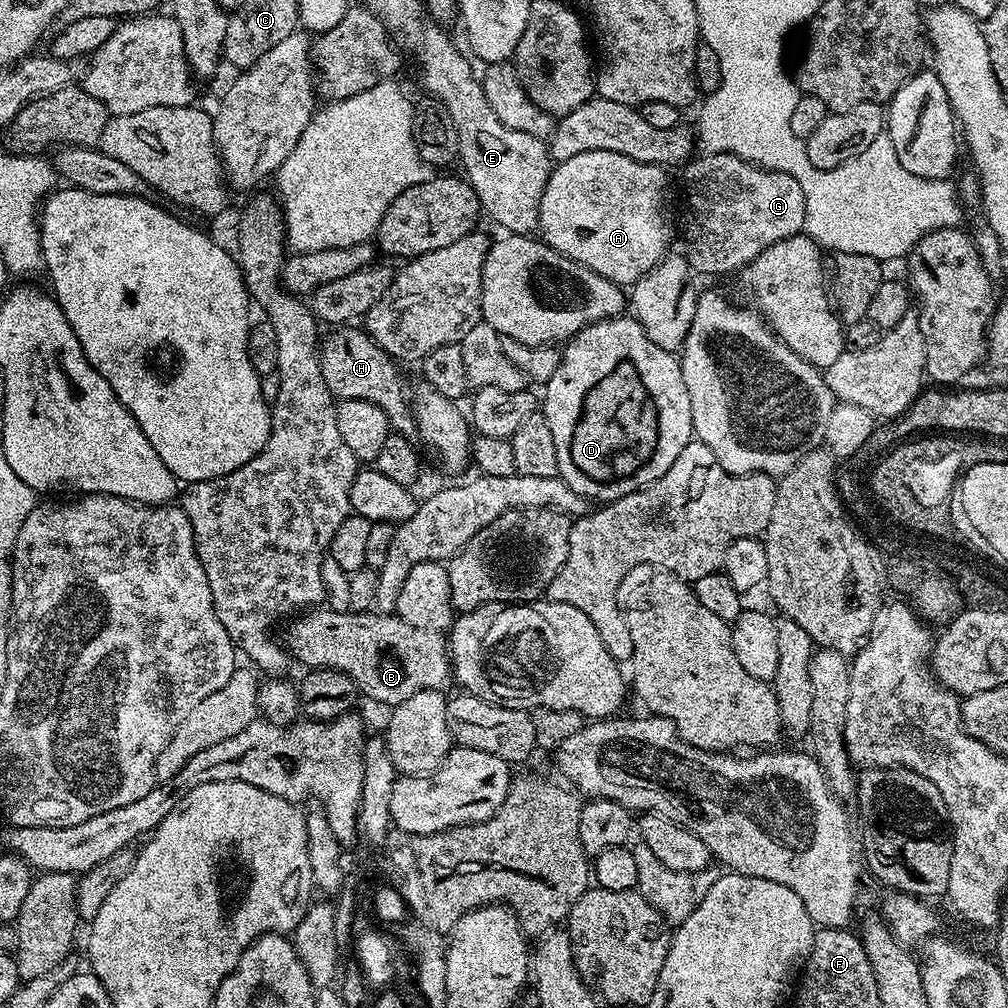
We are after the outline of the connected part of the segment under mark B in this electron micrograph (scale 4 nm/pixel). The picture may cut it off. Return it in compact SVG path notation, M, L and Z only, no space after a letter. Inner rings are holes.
M316 606L289 619L287 624L288 633L282 636L282 643L293 661L301 660L308 670L333 668L351 676L363 695L365 692L380 704L395 706L422 690L444 692L447 684L453 683L445 633L418 630L418 626L402 622L395 614Z

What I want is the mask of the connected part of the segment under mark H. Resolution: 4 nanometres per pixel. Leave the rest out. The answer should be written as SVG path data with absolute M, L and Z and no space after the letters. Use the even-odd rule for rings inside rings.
M336 326L328 337L318 344L322 378L337 401L365 400L374 402L388 416L389 425L399 435L409 438L417 435L416 418L410 403L410 392L404 389L404 376L400 373L401 365L387 352L382 351L376 340L360 326Z

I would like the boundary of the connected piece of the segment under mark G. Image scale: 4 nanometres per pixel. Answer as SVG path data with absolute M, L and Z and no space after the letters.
M710 152L701 157L687 161L682 168L692 207L692 212L684 216L684 244L693 273L735 273L774 242L804 232L806 198L802 186L790 174L772 172L729 152Z

